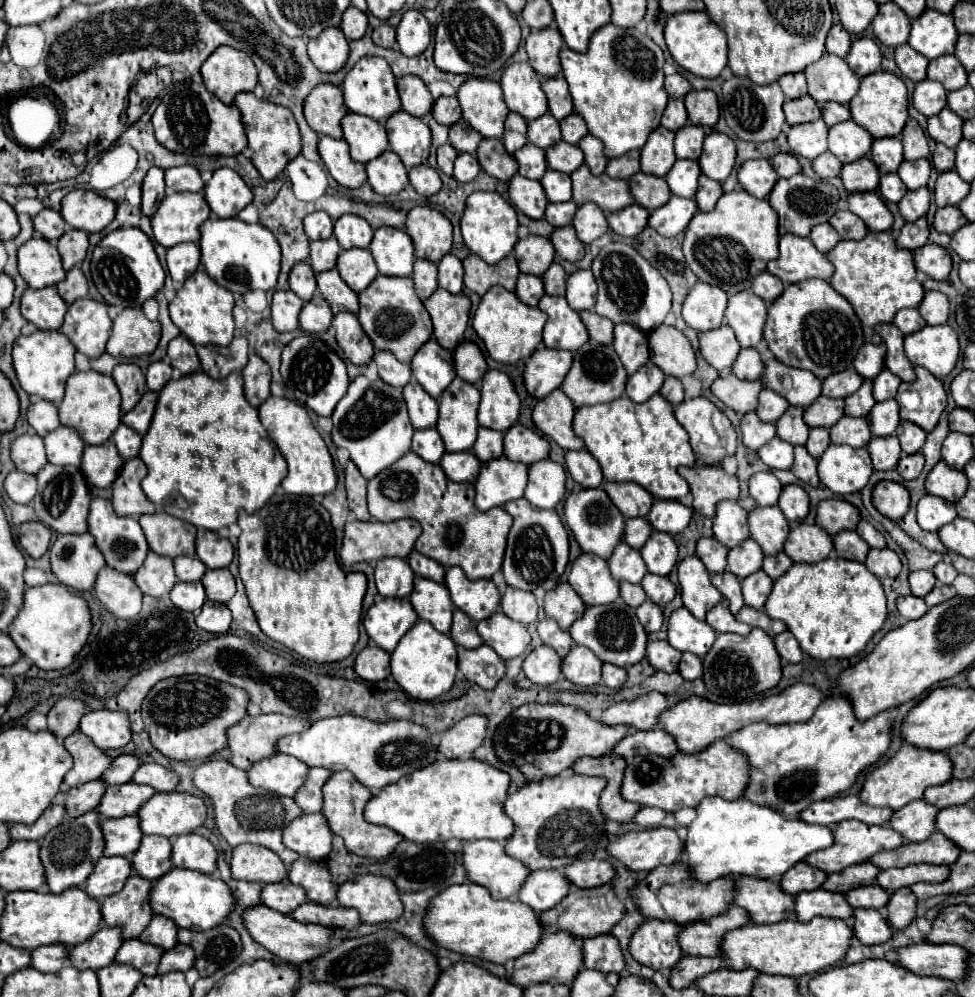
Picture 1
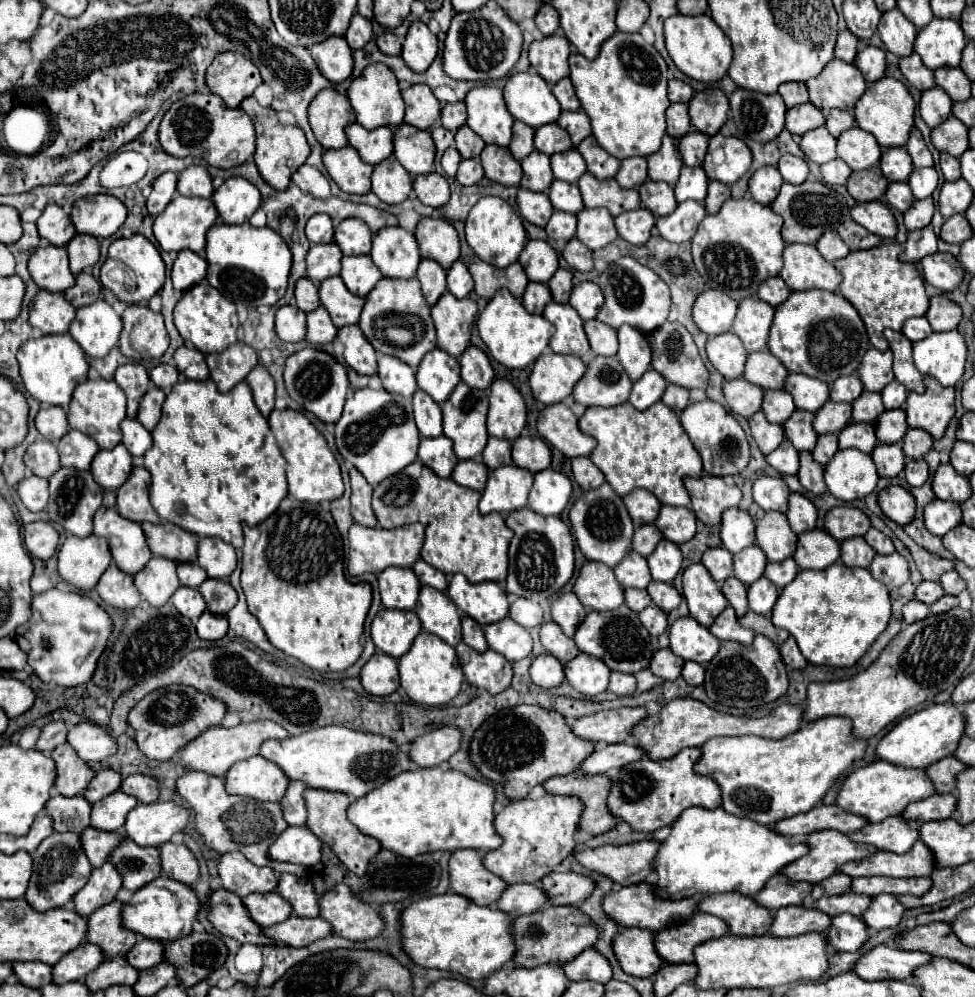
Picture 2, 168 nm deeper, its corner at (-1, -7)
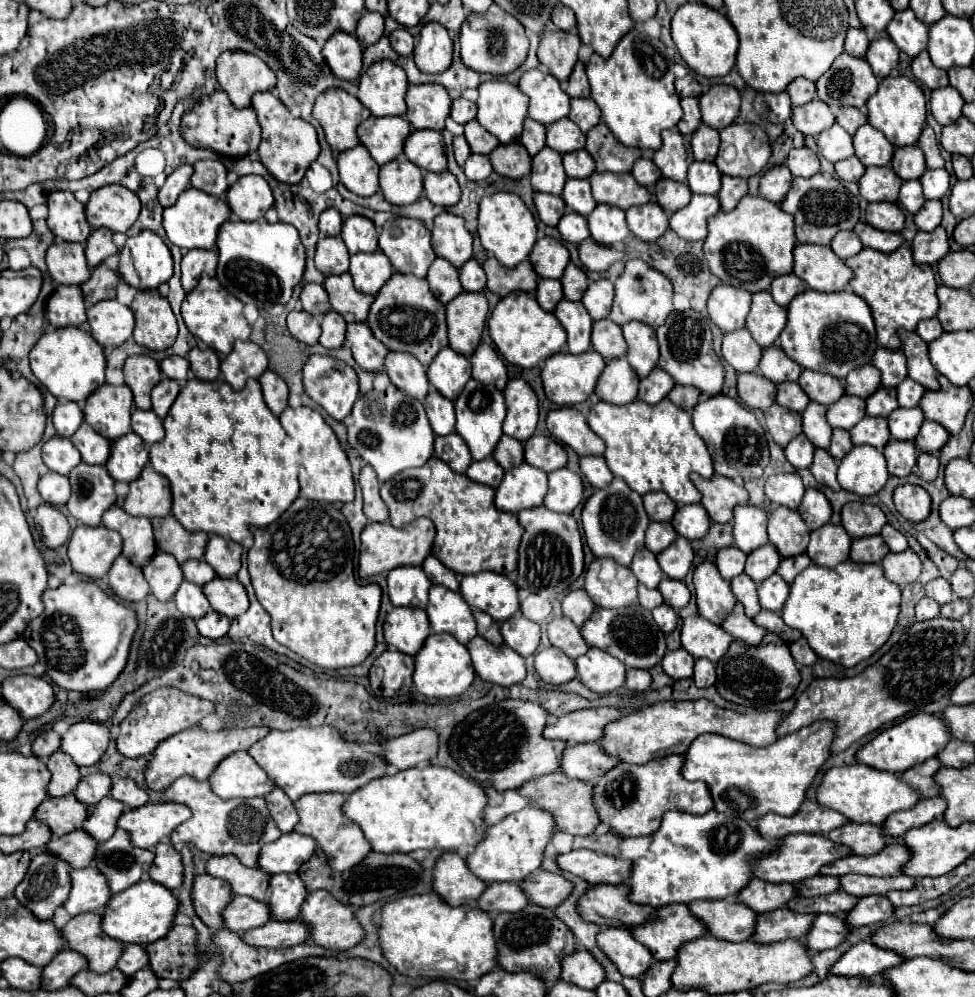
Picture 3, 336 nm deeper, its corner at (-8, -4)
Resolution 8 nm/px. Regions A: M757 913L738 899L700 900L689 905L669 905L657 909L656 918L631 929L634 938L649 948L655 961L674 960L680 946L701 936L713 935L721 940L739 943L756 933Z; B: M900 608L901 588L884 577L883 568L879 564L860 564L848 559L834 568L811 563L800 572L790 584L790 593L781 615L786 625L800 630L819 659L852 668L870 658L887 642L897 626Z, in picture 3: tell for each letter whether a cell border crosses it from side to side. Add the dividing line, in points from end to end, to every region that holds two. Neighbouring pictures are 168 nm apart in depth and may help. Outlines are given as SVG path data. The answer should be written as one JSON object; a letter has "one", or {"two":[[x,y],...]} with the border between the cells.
{"A":{"two":[[689,905],[688,908],[706,926],[709,934]]},"B":"one"}

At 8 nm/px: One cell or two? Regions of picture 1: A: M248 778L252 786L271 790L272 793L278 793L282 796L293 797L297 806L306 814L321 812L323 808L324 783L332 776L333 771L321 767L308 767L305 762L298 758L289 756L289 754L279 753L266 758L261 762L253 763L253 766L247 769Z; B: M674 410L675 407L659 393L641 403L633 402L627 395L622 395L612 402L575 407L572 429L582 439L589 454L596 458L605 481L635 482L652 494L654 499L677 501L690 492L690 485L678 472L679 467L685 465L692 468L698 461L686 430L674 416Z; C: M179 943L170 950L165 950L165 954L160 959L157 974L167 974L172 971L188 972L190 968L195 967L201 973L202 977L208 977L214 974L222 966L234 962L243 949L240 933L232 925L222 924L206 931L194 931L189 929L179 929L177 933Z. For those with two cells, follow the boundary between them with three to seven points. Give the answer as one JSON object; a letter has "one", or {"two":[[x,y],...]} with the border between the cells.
{"A":{"two":[[310,767],[304,783],[296,791],[294,797]]},"B":"one","C":{"two":[[179,943],[189,945],[194,950],[194,966]]}}

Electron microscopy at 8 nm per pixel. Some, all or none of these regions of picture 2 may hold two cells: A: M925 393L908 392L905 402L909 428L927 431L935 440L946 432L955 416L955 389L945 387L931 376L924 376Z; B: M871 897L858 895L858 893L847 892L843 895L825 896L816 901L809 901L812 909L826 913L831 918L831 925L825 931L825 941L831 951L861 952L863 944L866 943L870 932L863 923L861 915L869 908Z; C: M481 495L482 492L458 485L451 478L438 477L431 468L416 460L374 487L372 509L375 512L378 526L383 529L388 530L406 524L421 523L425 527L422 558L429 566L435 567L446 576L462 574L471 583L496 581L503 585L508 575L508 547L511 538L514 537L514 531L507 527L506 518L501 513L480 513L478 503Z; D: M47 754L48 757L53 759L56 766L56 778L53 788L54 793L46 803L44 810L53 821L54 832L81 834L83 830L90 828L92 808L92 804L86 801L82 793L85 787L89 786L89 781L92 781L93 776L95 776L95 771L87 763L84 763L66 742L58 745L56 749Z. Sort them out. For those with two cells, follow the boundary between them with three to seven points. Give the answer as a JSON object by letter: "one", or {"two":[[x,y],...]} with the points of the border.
{"A":"one","B":{"two":[[859,916],[842,913],[836,914],[831,918]]},"C":"one","D":{"two":[[54,792],[65,796],[81,794]]}}

